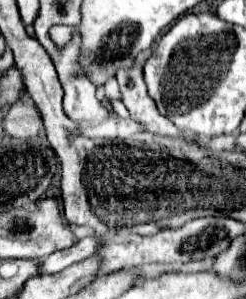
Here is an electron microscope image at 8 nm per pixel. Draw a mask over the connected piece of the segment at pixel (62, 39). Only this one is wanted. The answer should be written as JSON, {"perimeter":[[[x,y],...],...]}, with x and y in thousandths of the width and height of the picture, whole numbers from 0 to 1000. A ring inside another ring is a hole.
{"perimeter":[[[256,84],[207,90],[207,130],[215,130],[232,151],[264,151],[264,144],[289,130],[289,110],[297,110],[297,90],[256,90]]]}

